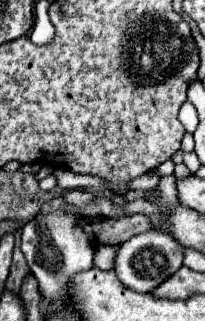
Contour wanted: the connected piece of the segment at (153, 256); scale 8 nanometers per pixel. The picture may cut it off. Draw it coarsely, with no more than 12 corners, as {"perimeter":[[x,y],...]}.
{"perimeter":[[149,230],[121,244],[115,274],[153,292],[181,266],[183,246]]}

